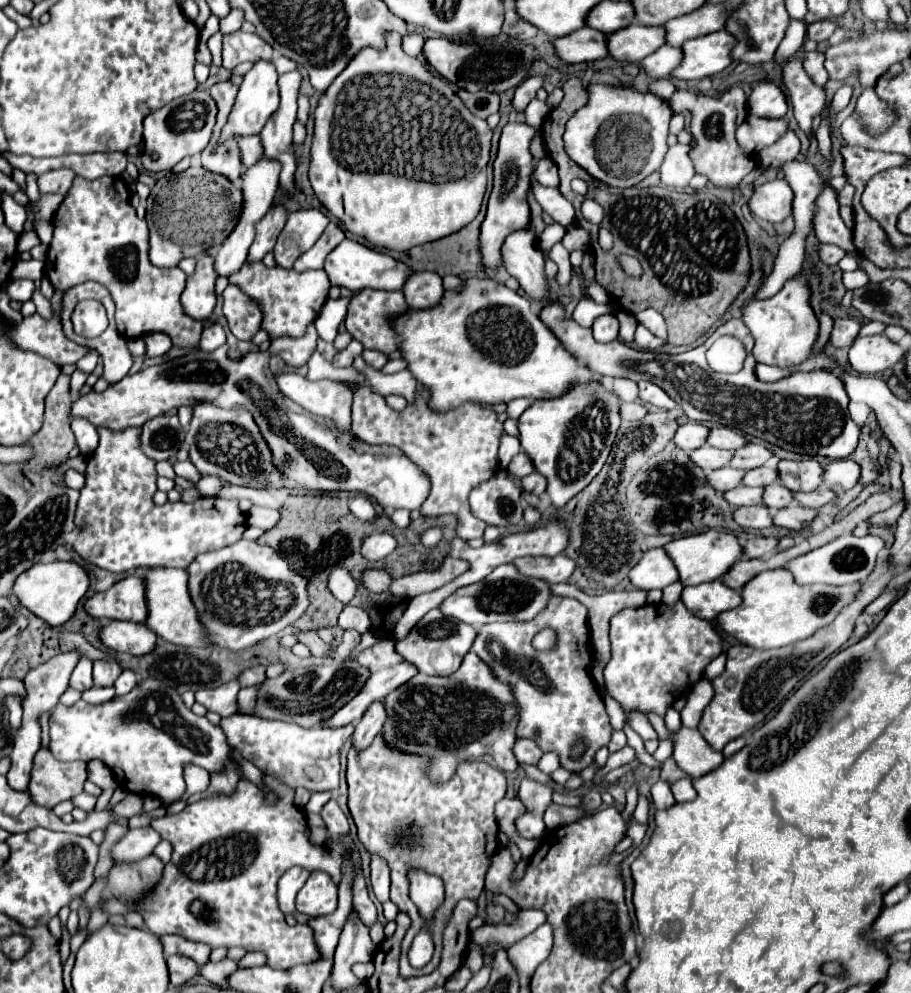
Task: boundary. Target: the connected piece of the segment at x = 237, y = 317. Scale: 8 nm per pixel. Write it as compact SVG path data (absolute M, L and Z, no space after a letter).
M228 286L224 290L224 316L228 320L230 332L238 340L250 340L260 330L260 310L254 302L248 302L240 290Z

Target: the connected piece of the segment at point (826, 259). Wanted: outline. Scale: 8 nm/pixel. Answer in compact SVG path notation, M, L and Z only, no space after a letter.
M822 244L820 246L820 260L824 264L828 264L828 266L838 264L844 256L846 256L846 252L842 248L838 248L838 246L832 246L832 244Z

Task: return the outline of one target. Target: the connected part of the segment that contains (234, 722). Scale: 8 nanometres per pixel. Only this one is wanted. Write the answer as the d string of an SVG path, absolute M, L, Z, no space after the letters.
M232 714L220 720L220 728L226 734L226 742L238 750L244 758L248 758L254 766L258 766L266 774L276 774L288 786L304 786L310 792L336 790L338 774L340 774L340 750L344 742L352 734L352 726L344 726L340 730L332 728L302 728L298 724L282 722L282 720L266 720L260 716L248 714Z

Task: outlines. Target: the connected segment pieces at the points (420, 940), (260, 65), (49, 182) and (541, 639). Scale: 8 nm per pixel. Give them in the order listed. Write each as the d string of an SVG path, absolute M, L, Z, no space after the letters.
M427 926L415 936L408 950L408 960L412 968L424 968L430 962L432 954L434 954L434 944Z
M258 60L254 64L254 68L244 76L244 82L240 84L240 92L236 96L232 114L228 116L226 126L222 128L220 140L218 144L230 140L230 138L242 138L242 136L252 136L252 134L260 134L260 130L264 128L264 124L268 122L268 118L276 112L280 98L278 98L278 72L274 68L272 62L268 60Z
M52 170L38 178L38 190L40 194L66 194L72 186L72 180L74 174L68 174L68 170Z
M546 628L546 630L540 630L534 640L532 640L532 646L536 650L554 650L556 648L556 632L552 628Z

